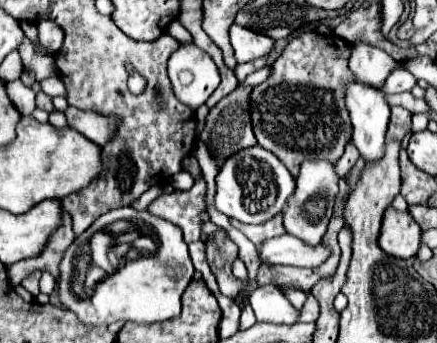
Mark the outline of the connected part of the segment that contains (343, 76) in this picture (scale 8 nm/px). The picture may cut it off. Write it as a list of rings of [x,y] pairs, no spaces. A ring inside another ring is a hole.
[[[304,32],[288,42],[282,56],[272,64],[270,76],[250,92],[250,118],[258,144],[274,152],[294,178],[298,176],[302,160],[320,158],[336,162],[342,156],[346,142],[351,140],[352,125],[344,104],[346,86],[354,80],[354,75],[348,68],[348,58],[350,44],[346,44],[346,40],[336,36],[322,36],[318,32]]]

